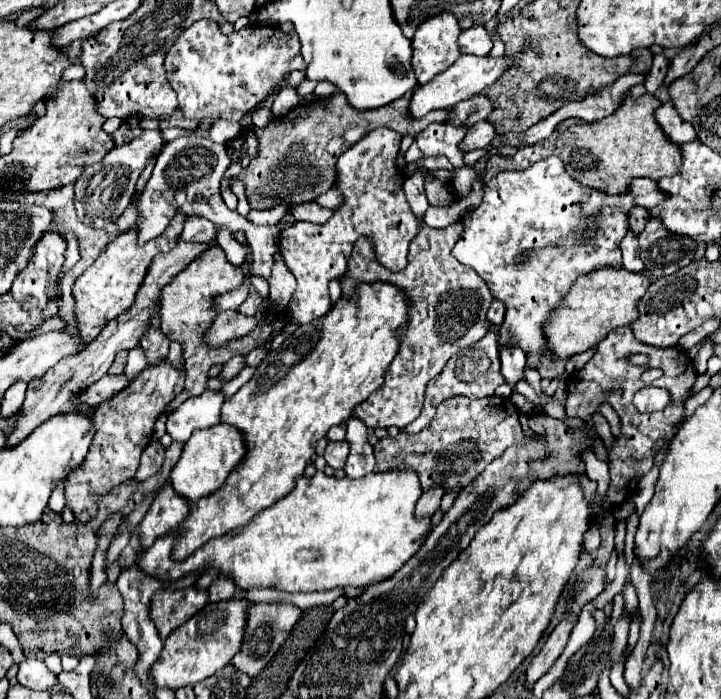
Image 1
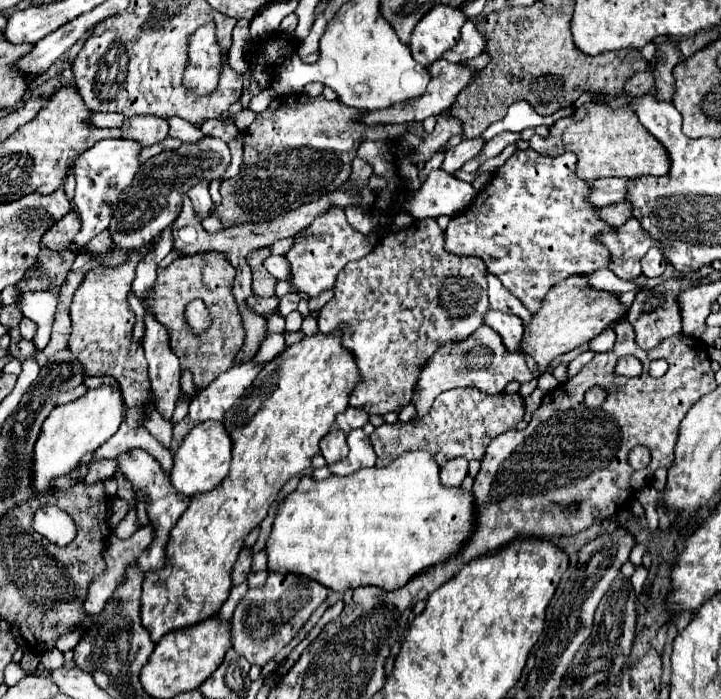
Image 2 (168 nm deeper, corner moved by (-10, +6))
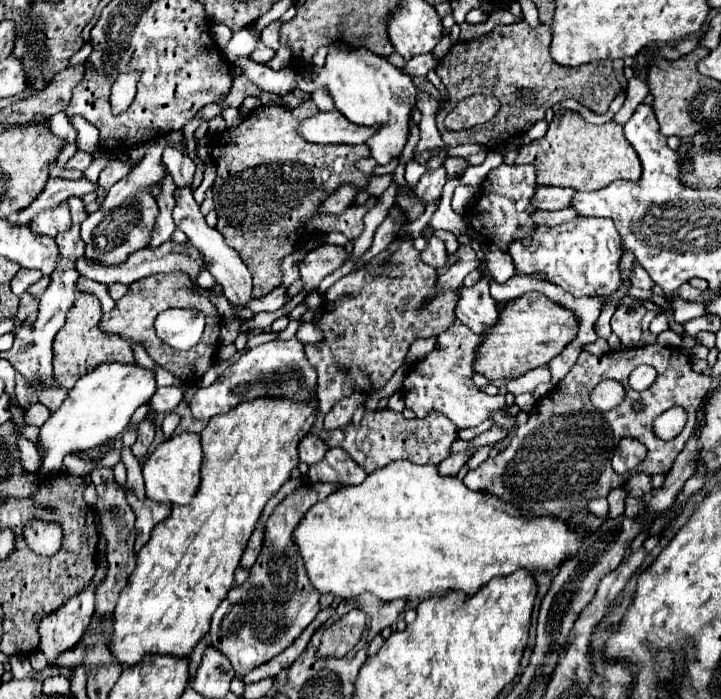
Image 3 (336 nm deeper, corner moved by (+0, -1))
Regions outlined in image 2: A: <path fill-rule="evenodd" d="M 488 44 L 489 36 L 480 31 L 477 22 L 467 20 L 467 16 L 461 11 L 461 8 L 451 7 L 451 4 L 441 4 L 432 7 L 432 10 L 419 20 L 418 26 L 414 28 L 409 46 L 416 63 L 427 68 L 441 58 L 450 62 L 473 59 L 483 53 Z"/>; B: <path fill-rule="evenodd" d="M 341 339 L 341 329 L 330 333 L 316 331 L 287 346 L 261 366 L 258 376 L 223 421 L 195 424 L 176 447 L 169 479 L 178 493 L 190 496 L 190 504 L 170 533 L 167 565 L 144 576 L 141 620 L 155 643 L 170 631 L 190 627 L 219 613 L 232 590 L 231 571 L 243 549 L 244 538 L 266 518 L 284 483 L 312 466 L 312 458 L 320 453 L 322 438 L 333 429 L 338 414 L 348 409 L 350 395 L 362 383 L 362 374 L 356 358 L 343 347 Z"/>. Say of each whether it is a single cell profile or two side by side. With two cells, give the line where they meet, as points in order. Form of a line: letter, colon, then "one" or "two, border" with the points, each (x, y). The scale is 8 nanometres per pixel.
A: two, border (466, 19), (460, 30), (460, 38), (443, 57)
B: two, border (223, 421), (225, 430), (232, 439), (232, 457), (229, 472), (211, 490), (190, 496)

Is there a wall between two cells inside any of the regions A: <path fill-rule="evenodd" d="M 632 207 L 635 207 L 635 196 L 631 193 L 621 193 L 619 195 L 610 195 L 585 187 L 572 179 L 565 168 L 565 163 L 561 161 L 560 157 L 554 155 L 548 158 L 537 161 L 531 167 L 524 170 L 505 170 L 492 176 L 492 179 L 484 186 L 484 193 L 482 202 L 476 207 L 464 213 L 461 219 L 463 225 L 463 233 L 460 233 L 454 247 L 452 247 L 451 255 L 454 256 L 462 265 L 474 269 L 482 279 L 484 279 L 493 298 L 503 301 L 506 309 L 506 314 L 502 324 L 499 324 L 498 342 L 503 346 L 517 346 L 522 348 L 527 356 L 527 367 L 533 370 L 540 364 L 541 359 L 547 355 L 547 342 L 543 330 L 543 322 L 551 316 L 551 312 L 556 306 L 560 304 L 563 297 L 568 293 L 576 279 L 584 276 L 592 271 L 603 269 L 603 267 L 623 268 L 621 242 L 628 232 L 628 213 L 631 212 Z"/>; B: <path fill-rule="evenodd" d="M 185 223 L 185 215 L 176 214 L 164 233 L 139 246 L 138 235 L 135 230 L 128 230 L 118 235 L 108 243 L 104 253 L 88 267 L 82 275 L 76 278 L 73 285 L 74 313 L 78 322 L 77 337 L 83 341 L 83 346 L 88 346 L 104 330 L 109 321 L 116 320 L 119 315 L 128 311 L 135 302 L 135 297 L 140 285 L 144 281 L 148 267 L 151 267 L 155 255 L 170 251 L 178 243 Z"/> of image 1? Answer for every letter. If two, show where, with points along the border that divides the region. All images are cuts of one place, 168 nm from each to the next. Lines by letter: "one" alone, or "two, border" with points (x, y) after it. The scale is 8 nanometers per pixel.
A: one
B: one

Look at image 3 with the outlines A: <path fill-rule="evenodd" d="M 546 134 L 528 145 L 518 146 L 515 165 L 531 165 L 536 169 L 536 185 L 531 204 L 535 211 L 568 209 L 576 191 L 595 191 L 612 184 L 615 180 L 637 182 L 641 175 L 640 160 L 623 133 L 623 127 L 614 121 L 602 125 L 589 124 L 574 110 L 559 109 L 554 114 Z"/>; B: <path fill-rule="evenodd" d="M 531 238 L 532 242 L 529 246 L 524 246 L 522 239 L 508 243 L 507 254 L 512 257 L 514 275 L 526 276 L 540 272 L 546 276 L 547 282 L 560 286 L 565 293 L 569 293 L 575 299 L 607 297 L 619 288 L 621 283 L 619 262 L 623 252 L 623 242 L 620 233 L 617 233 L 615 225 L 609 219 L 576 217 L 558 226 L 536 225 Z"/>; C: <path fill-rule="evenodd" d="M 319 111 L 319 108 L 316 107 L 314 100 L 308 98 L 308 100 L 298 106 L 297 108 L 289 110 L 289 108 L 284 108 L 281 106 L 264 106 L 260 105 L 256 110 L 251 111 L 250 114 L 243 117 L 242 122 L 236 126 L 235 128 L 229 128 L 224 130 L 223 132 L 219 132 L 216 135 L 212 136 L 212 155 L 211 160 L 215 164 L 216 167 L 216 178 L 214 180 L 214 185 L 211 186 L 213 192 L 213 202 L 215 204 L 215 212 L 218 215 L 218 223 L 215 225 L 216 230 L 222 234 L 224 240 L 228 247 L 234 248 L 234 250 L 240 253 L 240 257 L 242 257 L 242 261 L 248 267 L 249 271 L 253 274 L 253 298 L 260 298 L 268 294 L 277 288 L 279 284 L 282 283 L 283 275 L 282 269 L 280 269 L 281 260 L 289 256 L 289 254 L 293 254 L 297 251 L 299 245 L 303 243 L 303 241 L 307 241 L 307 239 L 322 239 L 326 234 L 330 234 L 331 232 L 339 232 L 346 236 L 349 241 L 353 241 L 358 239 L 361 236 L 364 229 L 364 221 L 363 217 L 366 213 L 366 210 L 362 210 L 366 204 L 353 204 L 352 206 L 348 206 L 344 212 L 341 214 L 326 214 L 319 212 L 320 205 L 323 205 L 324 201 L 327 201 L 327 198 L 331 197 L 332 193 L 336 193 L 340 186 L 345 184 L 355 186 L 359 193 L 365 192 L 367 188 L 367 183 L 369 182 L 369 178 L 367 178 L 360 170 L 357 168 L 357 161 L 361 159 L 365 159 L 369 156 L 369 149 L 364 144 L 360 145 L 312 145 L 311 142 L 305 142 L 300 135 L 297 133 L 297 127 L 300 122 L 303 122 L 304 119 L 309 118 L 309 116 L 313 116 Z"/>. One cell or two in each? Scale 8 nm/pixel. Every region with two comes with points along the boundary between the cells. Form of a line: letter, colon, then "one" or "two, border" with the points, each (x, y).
A: two, border (537, 187), (540, 185), (556, 185), (559, 187), (571, 187), (577, 190)
B: one
C: one

